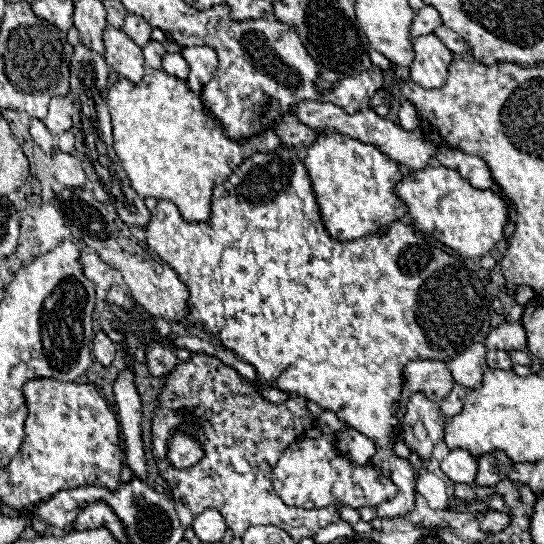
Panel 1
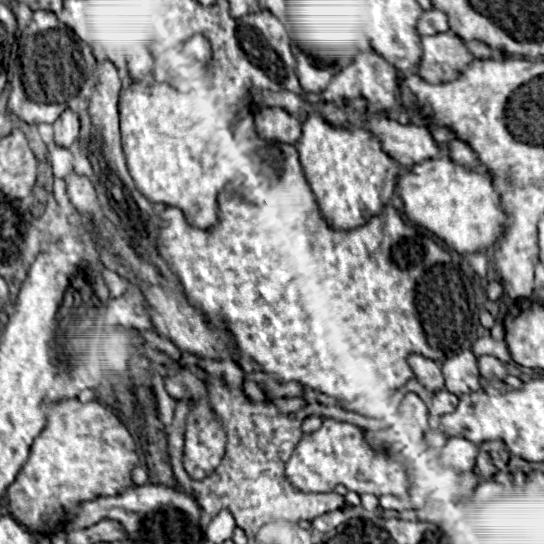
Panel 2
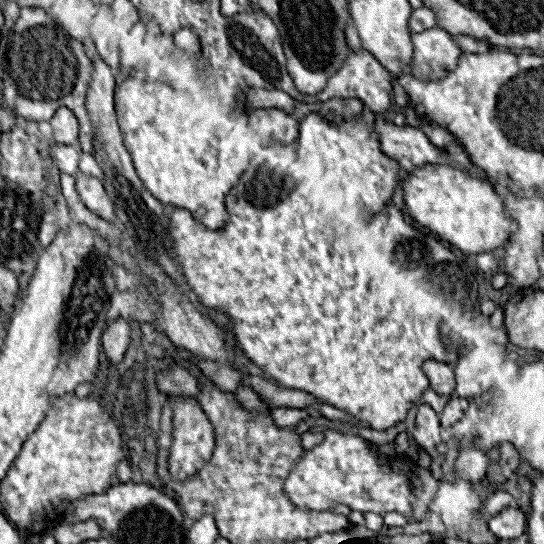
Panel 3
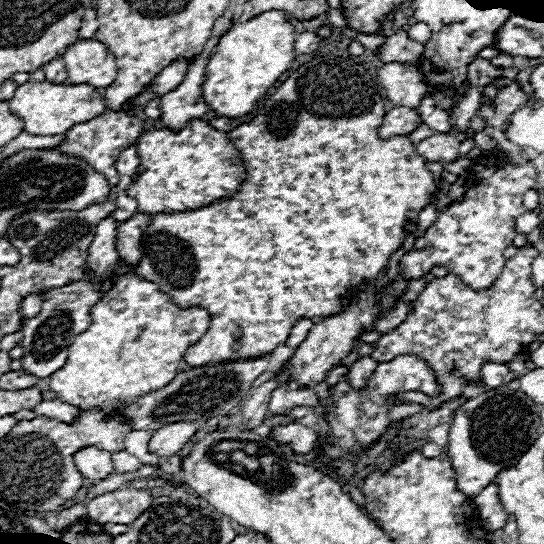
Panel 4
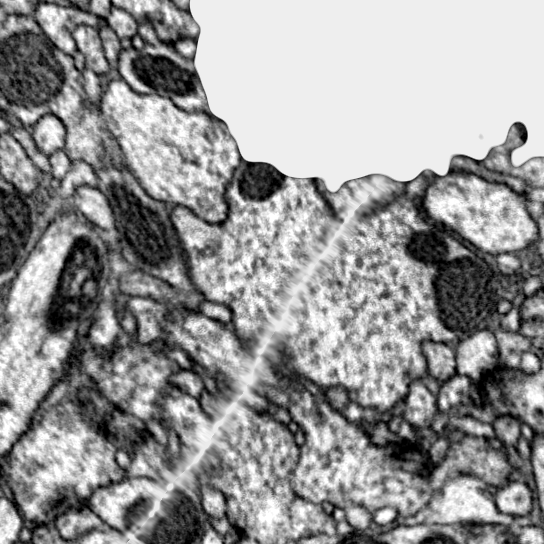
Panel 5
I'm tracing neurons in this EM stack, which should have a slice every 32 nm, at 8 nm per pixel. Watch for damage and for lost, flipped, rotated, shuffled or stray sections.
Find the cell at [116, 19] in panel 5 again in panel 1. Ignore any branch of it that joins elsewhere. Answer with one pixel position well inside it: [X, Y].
[137, 29]

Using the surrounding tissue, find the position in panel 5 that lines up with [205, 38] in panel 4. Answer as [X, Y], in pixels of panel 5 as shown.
[501, 170]

